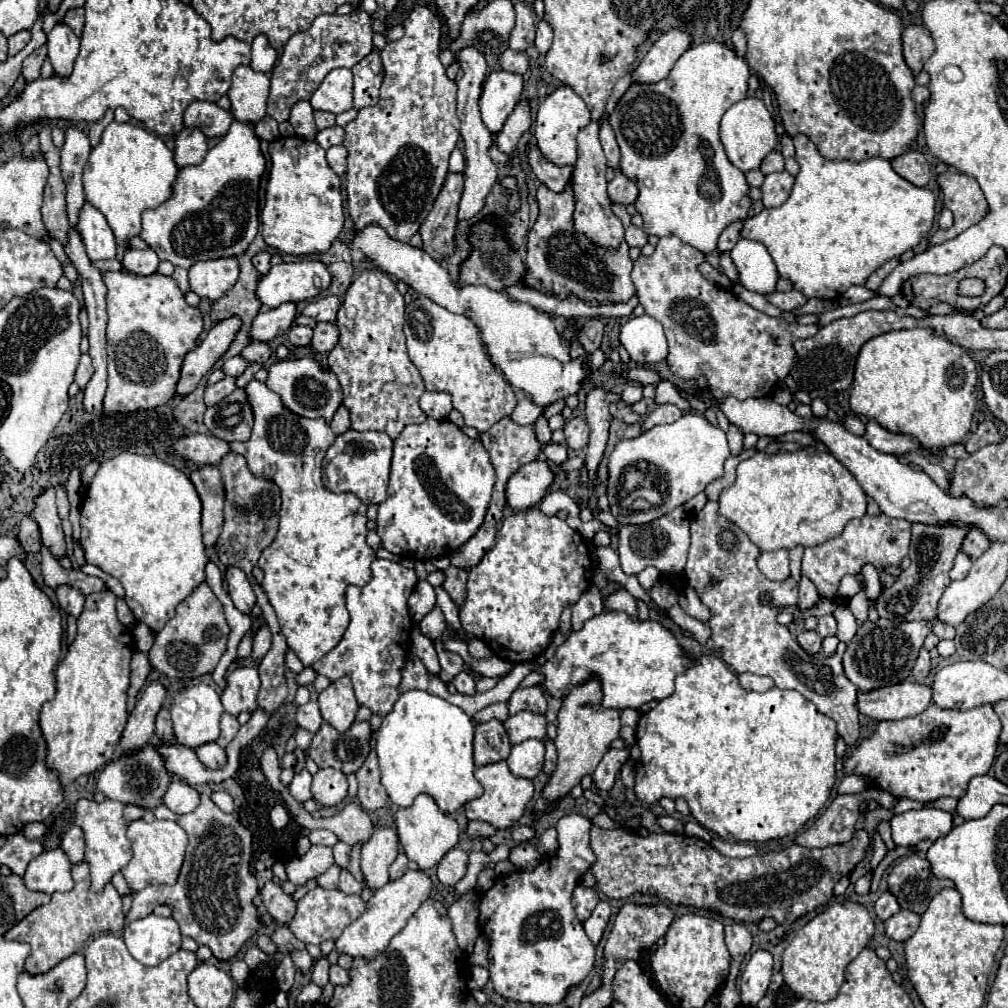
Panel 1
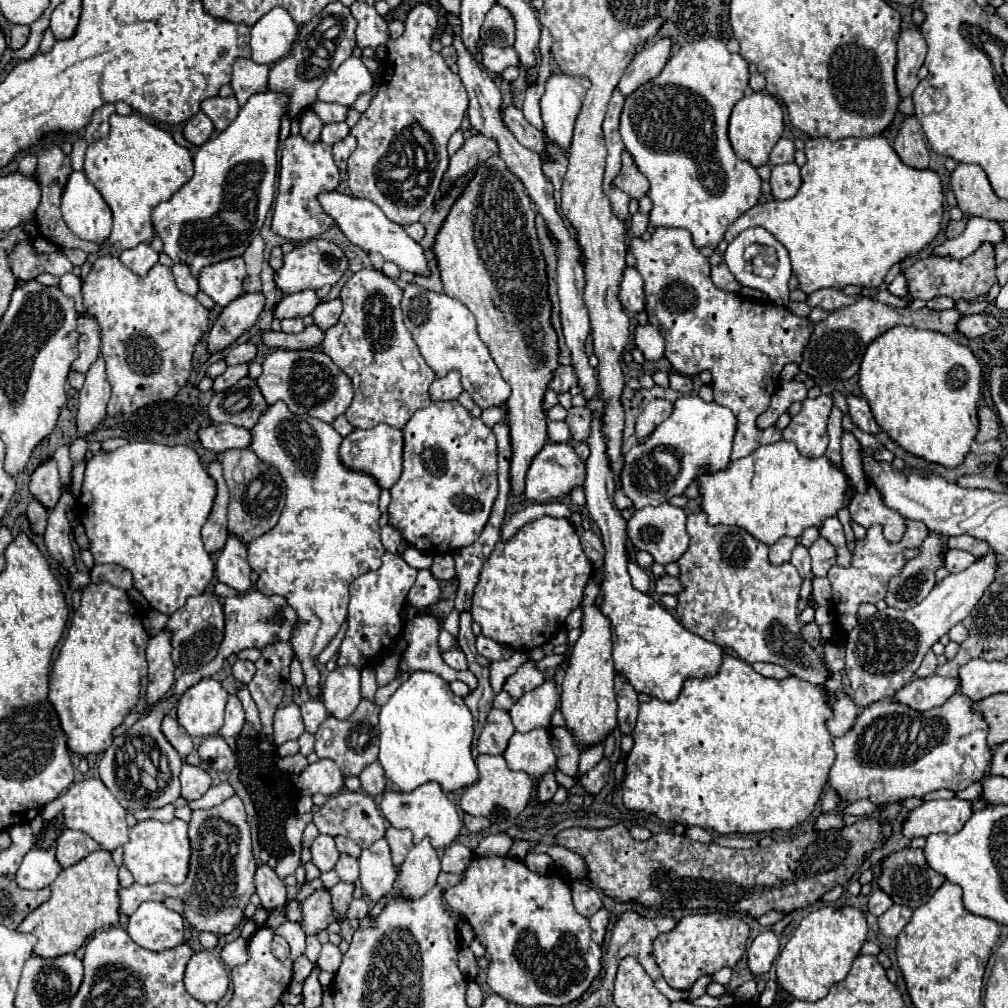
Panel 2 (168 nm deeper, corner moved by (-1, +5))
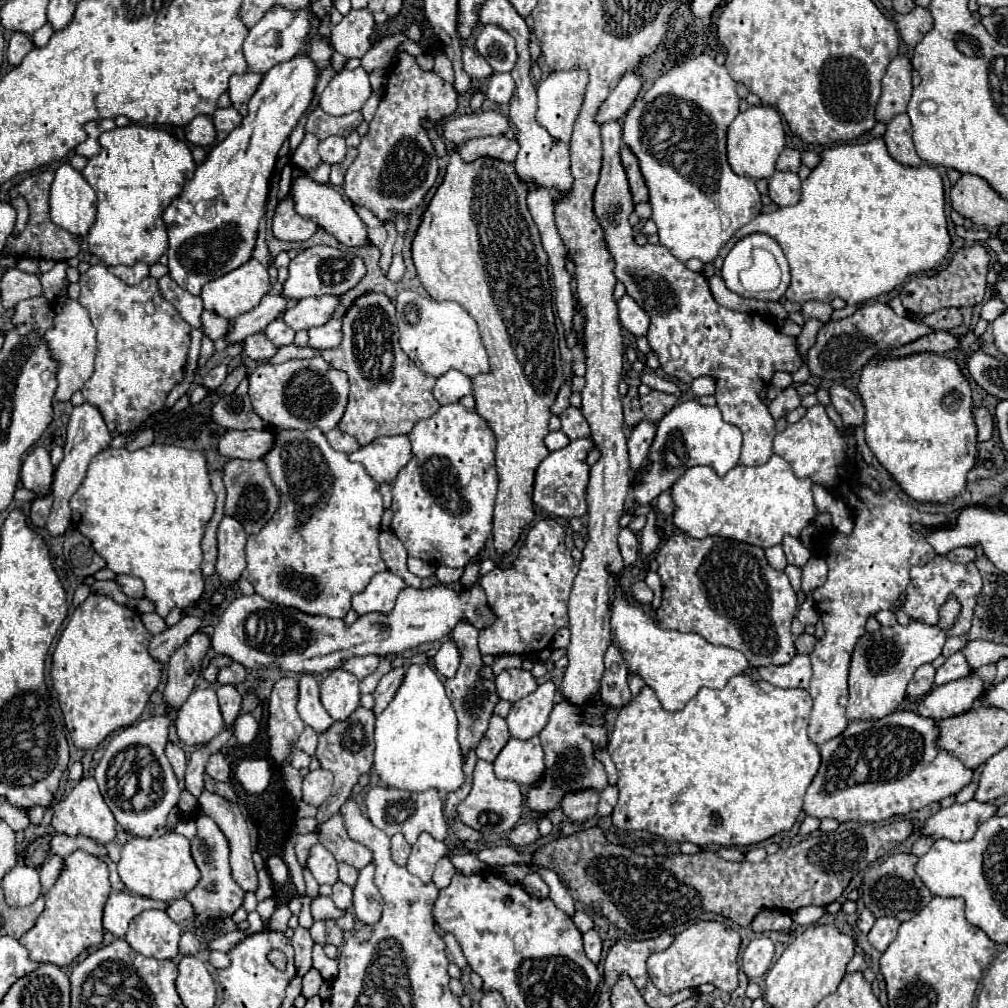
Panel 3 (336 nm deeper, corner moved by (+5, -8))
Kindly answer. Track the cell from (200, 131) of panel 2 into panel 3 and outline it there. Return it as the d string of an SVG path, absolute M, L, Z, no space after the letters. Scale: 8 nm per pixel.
M196 116L186 128L184 128L184 136L188 142L192 142L194 146L202 146L208 148L214 144L216 140L216 130L214 124L210 120L210 116Z

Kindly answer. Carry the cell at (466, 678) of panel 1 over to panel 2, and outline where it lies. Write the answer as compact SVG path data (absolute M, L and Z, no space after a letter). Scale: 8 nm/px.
M454 647L454 649L450 649L450 651L444 651L444 661L452 667L452 669L460 669L460 671L464 671L464 669L468 669L468 663L466 663L466 655L462 653L462 649L460 647Z

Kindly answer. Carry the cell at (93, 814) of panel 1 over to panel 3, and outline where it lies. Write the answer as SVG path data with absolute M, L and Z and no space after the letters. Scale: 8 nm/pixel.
M82 778L66 798L62 798L60 802L54 804L52 828L58 834L64 834L64 836L92 838L98 844L108 844L108 842L114 840L114 836L116 836L116 820L114 820L112 812L110 812L110 808L106 806L94 778Z

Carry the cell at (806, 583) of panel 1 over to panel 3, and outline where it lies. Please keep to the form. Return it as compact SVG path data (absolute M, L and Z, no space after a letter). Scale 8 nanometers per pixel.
M784 536L784 542L782 542L782 548L786 552L786 558L788 558L788 564L792 566L798 566L802 568L806 564L806 560L810 558L810 550L802 546L802 542L798 538L792 538L792 536Z

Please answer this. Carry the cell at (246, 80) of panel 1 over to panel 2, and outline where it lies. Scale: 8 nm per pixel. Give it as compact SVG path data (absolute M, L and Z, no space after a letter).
M238 59L232 73L232 89L240 107L250 99L250 95L260 93L268 87L268 65L258 65L252 59Z

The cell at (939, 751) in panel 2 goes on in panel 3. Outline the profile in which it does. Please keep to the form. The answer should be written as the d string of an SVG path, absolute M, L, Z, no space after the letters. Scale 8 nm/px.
M898 710L886 718L864 722L854 720L848 728L820 746L822 764L804 796L804 812L814 818L834 818L838 822L860 820L860 822L882 822L892 816L904 816L916 812L932 802L938 802L946 796L956 796L962 788L972 782L974 770L962 766L958 758L938 750L938 722L934 718L924 718L916 712Z

